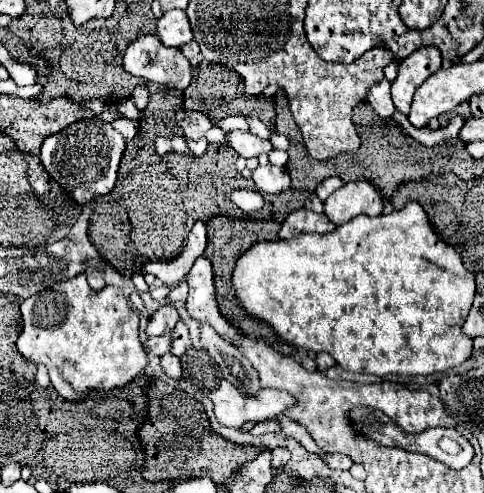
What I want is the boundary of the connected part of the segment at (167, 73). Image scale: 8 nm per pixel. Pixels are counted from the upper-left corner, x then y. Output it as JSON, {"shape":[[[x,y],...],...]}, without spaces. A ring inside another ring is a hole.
{"shape":[[[156,35],[138,37],[136,41],[132,41],[128,45],[128,49],[124,53],[124,71],[134,75],[134,77],[142,77],[150,83],[162,83],[164,87],[174,87],[174,89],[186,89],[190,79],[192,79],[190,63],[182,55],[182,51],[164,47]]]}

